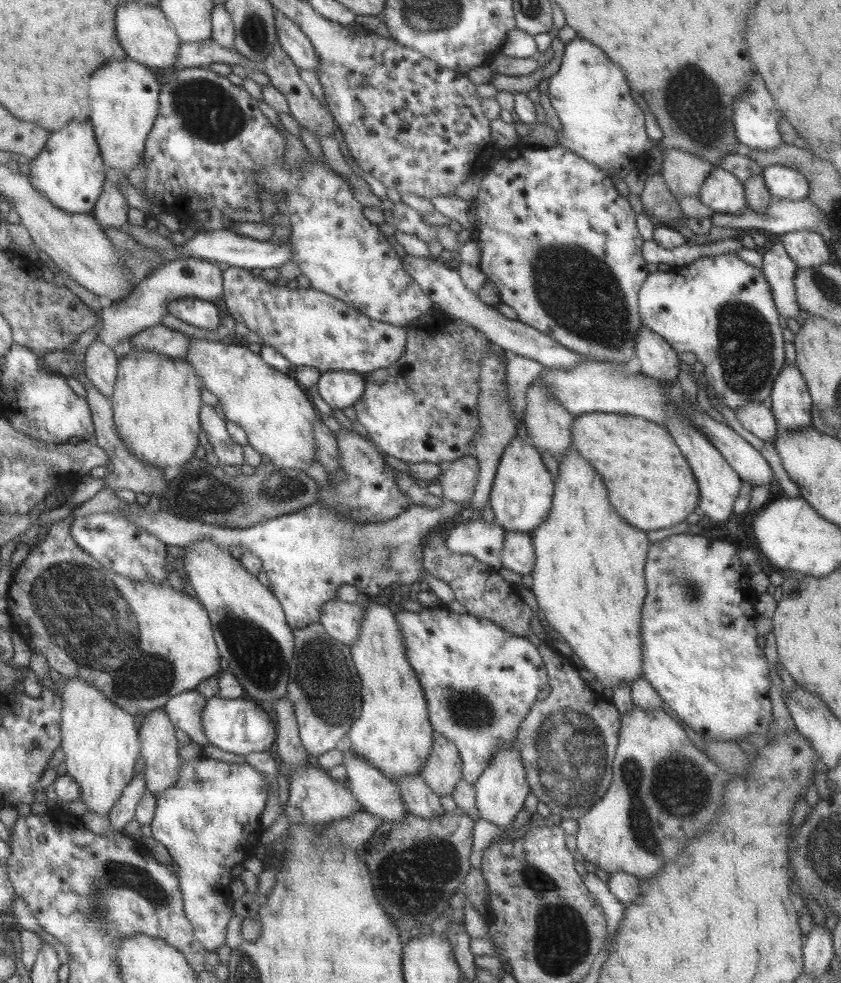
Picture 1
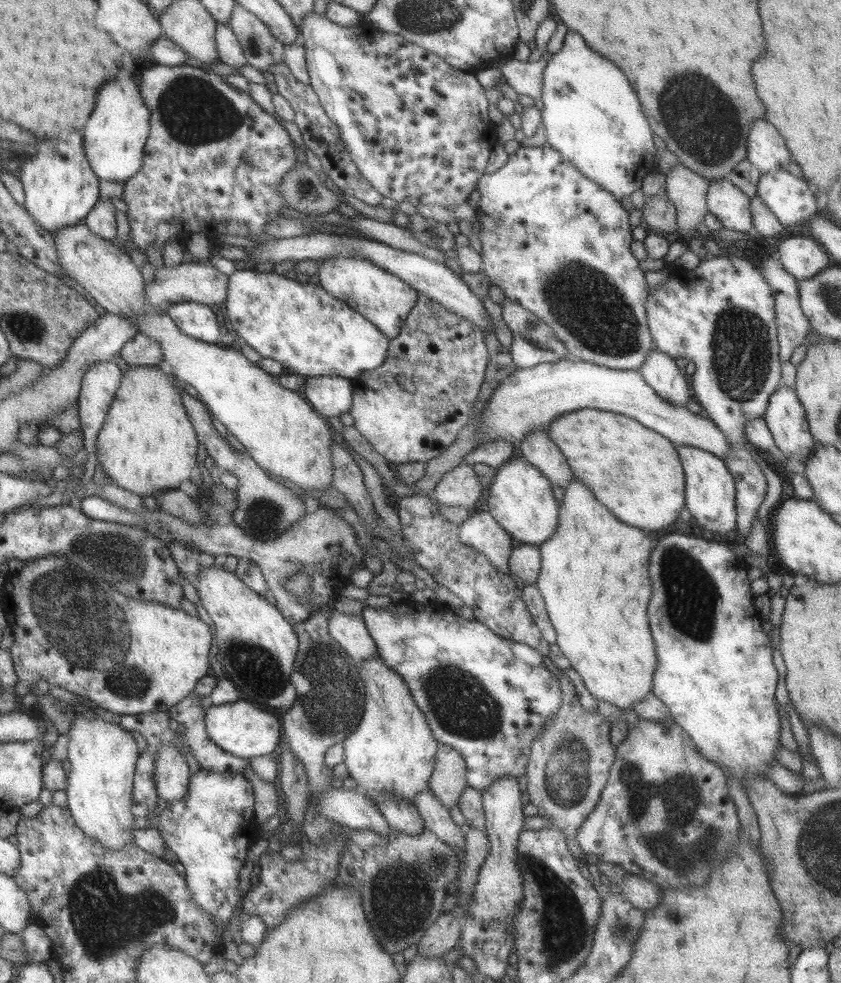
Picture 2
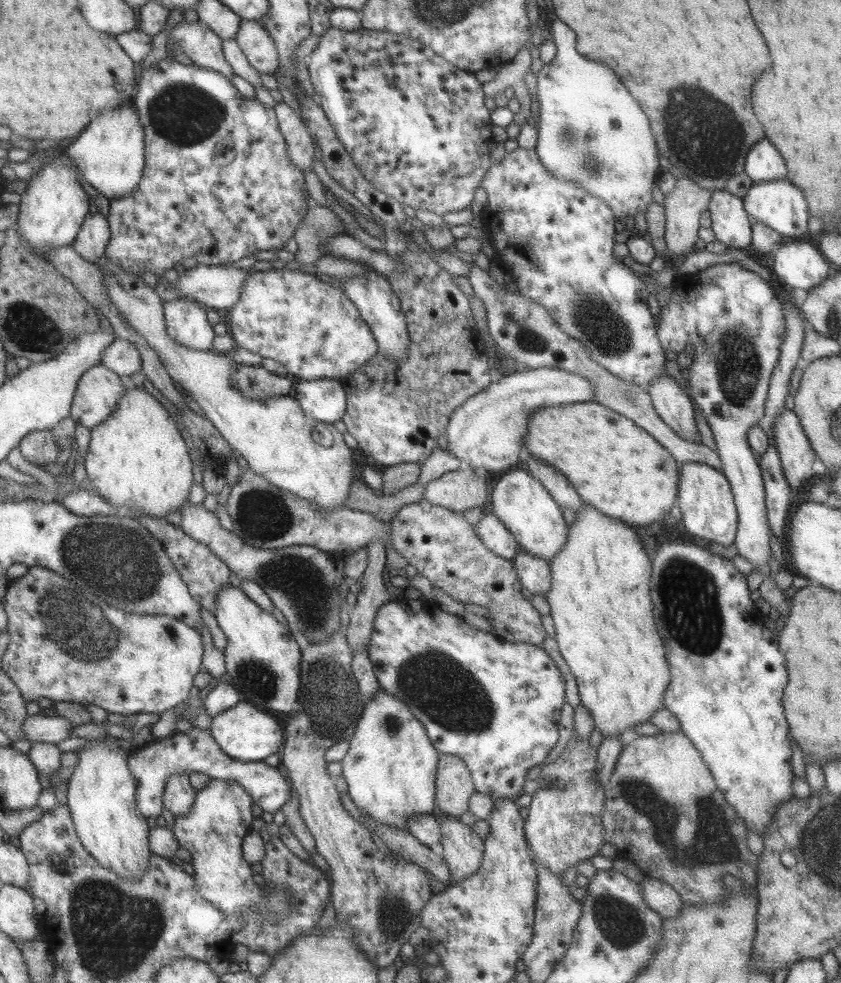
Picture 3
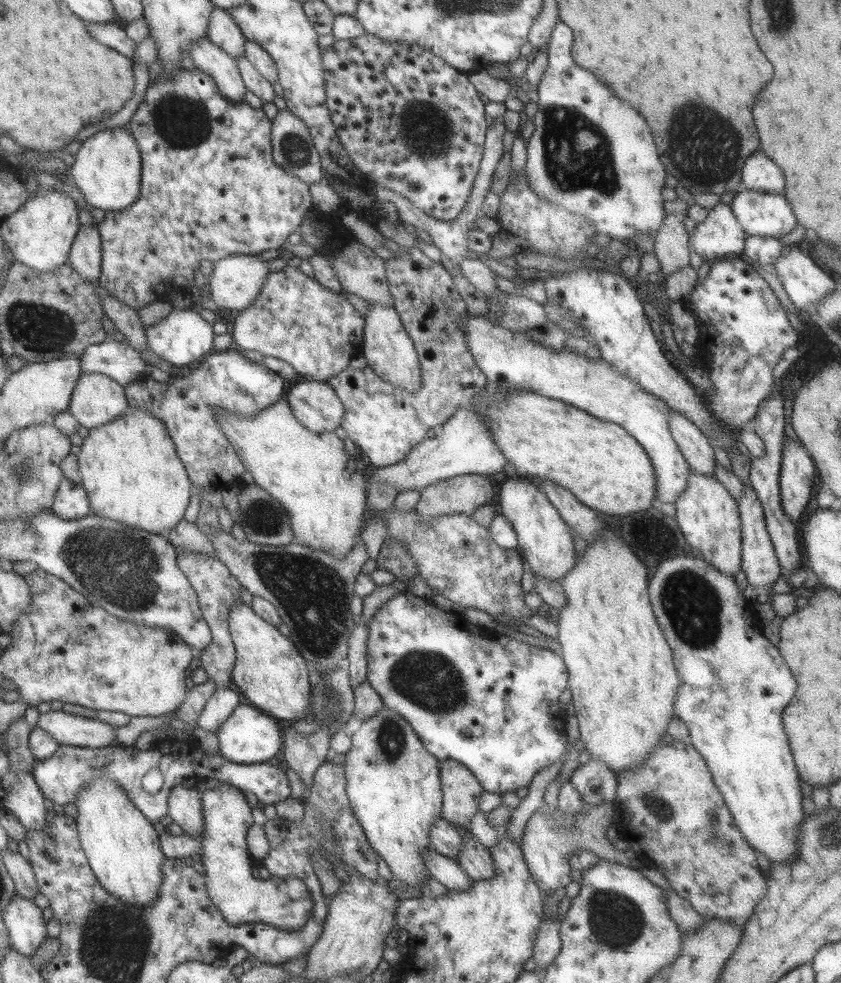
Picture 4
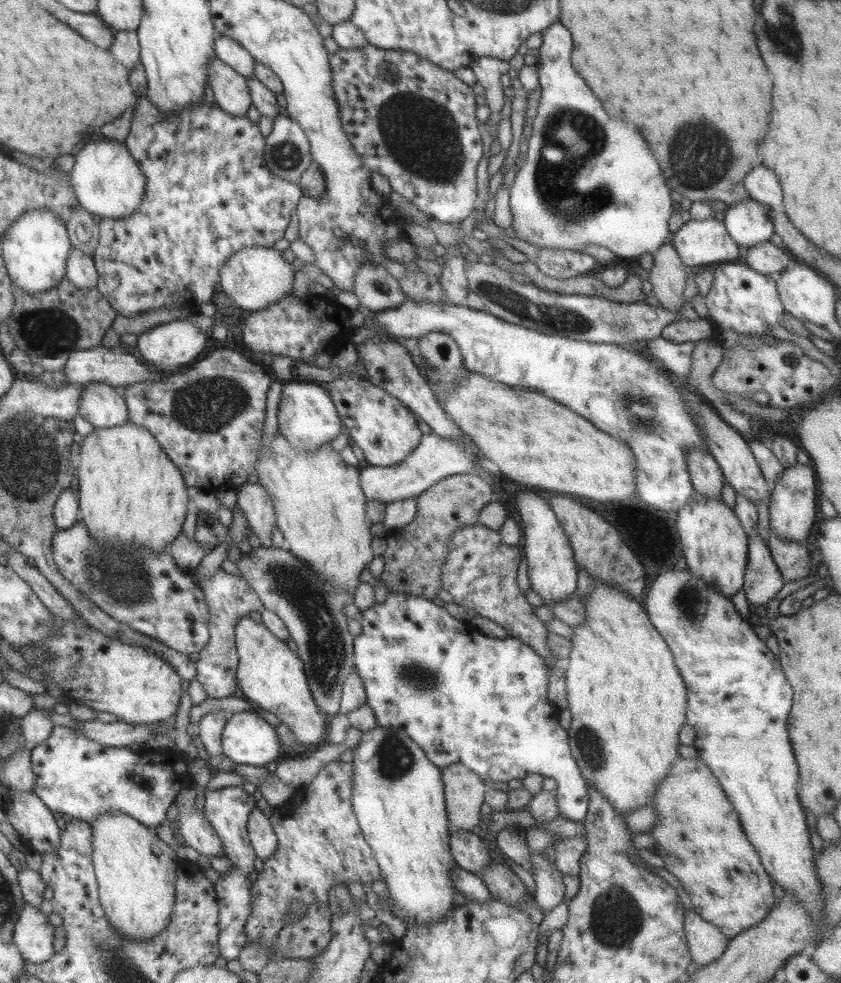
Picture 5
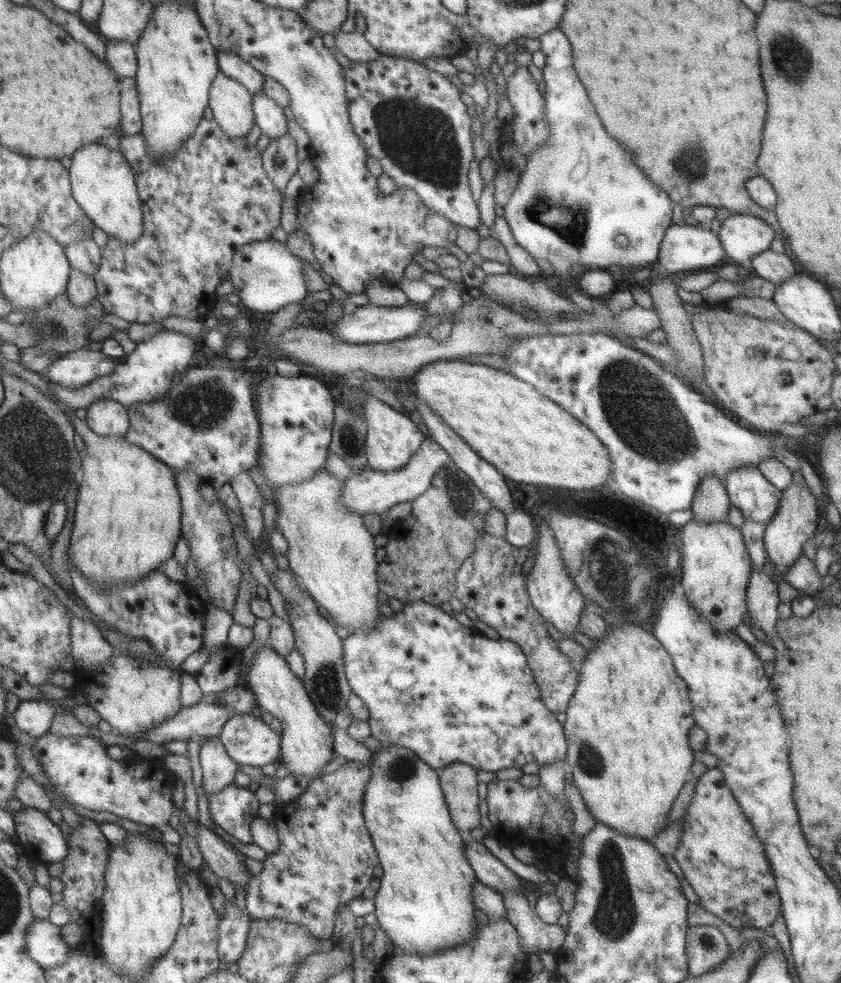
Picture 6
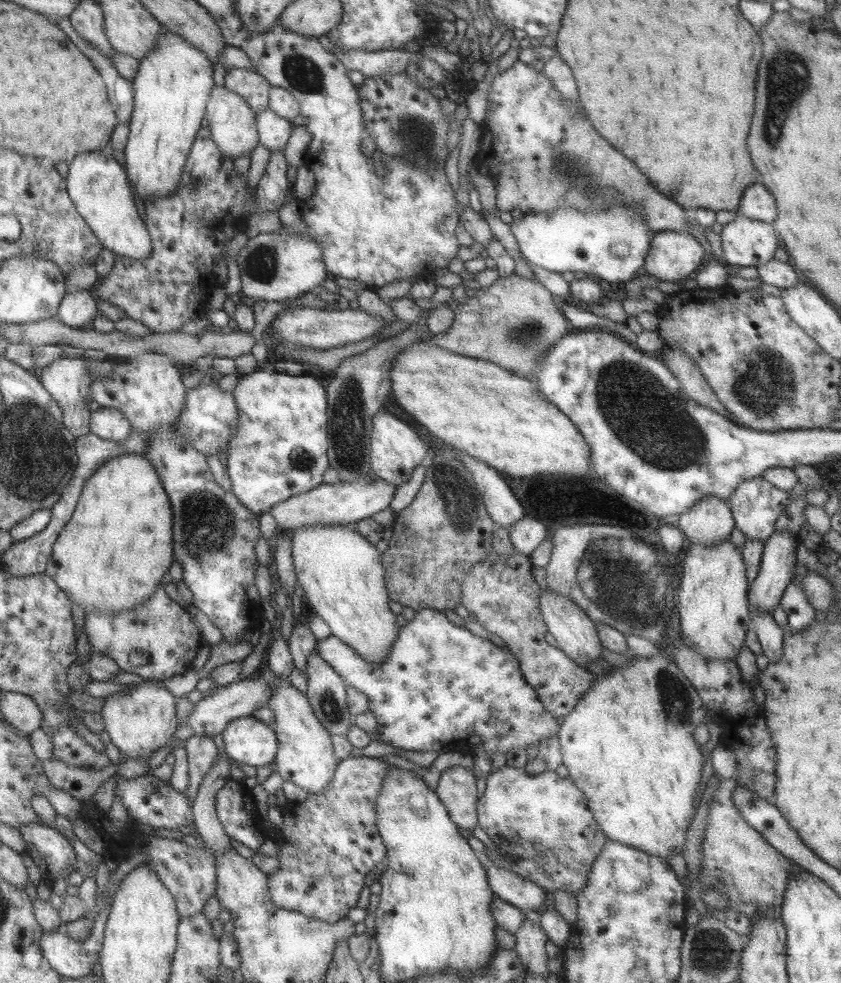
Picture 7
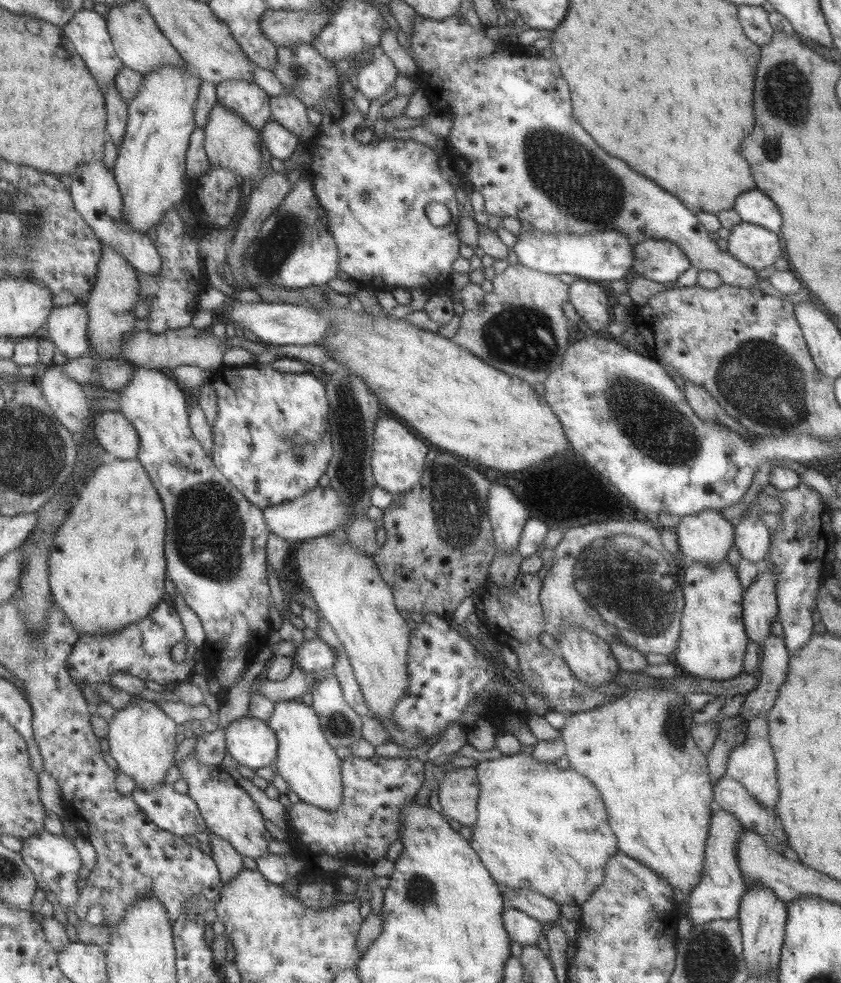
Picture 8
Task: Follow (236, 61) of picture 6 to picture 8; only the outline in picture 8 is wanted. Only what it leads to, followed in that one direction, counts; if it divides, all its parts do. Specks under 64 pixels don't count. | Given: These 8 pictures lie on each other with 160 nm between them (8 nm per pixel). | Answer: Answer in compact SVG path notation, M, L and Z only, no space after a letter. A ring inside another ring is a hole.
M228 80L215 86L216 102L259 131L271 120L269 97L249 80Z

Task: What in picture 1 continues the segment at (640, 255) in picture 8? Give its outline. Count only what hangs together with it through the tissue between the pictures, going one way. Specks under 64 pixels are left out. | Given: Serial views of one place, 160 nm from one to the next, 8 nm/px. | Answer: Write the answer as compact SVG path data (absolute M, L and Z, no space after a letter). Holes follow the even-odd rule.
M715 166L703 181L698 200L713 213L725 215L741 215L747 208L744 186L719 166Z

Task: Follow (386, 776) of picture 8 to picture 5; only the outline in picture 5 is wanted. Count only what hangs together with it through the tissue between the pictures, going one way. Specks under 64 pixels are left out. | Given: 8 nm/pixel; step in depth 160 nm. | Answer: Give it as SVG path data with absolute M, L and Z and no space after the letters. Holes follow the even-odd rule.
M336 760L335 762L330 762L327 766L323 766L319 772L313 777L313 780L306 784L304 789L305 792L301 792L301 796L303 796L303 801L297 808L293 808L293 804L295 802L289 802L289 804L285 804L285 806L279 806L277 808L273 808L272 815L268 817L270 820L272 829L274 830L276 839L277 839L277 848L275 852L269 856L269 858L264 860L261 871L257 872L255 880L250 884L250 913L247 917L245 924L245 936L246 936L246 944L249 942L255 942L255 944L261 944L262 947L267 947L272 953L275 953L276 956L287 957L287 958L309 958L315 955L318 955L329 943L331 939L331 925L330 925L330 917L332 914L330 913L328 907L328 896L327 891L336 885L349 885L350 882L373 882L373 880L381 879L381 872L378 869L378 864L376 863L374 854L370 849L370 846L366 843L366 840L363 838L361 834L360 828L358 827L358 822L355 816L355 813L352 810L351 804L351 788L353 784L353 773L354 768L351 763ZM298 903L298 906L304 910L301 918L295 919L288 923L283 916L288 914L289 905L295 905Z

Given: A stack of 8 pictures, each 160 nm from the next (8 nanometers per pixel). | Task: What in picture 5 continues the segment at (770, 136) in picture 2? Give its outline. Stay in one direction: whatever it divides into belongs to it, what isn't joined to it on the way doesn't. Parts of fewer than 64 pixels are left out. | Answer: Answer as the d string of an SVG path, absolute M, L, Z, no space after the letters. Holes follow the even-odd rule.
M763 165L756 166L745 175L743 187L747 195L757 203L773 210L783 210L781 185L773 172Z

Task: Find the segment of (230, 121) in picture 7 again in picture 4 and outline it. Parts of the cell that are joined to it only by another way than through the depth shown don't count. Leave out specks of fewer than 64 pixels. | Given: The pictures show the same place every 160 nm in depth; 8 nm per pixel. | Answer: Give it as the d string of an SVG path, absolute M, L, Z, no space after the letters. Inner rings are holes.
M197 38L190 44L189 56L201 72L204 72L215 83L221 96L230 102L241 102L245 94L236 60L217 48L205 38Z

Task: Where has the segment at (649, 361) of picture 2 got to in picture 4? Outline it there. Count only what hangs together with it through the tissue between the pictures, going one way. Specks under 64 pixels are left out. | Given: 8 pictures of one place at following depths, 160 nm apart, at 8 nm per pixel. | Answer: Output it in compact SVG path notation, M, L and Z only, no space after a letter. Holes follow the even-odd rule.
M669 409L669 430L687 470L697 474L714 475L714 448L710 440L682 414Z

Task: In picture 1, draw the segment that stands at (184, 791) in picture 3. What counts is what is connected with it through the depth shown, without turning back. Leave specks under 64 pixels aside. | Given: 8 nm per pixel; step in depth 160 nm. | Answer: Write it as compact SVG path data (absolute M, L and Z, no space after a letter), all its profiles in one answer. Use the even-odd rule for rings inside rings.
M156 708L143 714L143 721L138 728L140 736L140 756L144 758L145 769L145 790L157 794L171 789L177 782L180 769L180 758L177 754L178 742L175 739L175 727L167 719L167 714L163 708Z

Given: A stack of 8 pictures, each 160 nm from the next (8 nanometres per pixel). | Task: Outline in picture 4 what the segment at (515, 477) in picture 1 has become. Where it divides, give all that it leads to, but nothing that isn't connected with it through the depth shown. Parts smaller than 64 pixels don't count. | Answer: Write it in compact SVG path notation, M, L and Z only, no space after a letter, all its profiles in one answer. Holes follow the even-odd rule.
M527 477L505 479L499 488L499 501L496 504L501 508L500 515L511 523L517 535L517 551L526 569L534 576L559 580L573 568L576 555L572 534L536 481Z

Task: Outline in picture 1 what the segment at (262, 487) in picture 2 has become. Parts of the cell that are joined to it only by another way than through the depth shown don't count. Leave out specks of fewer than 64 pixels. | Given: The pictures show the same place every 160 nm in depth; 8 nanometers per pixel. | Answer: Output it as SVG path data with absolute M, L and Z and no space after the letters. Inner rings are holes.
M203 404L199 407L198 421L220 465L241 466L244 464L242 447L229 437L225 431L225 420L217 415L211 405Z

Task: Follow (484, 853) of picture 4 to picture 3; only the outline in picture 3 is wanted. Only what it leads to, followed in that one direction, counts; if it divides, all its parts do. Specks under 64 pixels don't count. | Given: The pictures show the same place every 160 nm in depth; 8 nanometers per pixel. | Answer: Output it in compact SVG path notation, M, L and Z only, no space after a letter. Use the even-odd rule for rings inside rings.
M438 810L433 814L441 829L442 857L451 871L453 882L462 881L478 871L483 856L483 840L457 817Z

